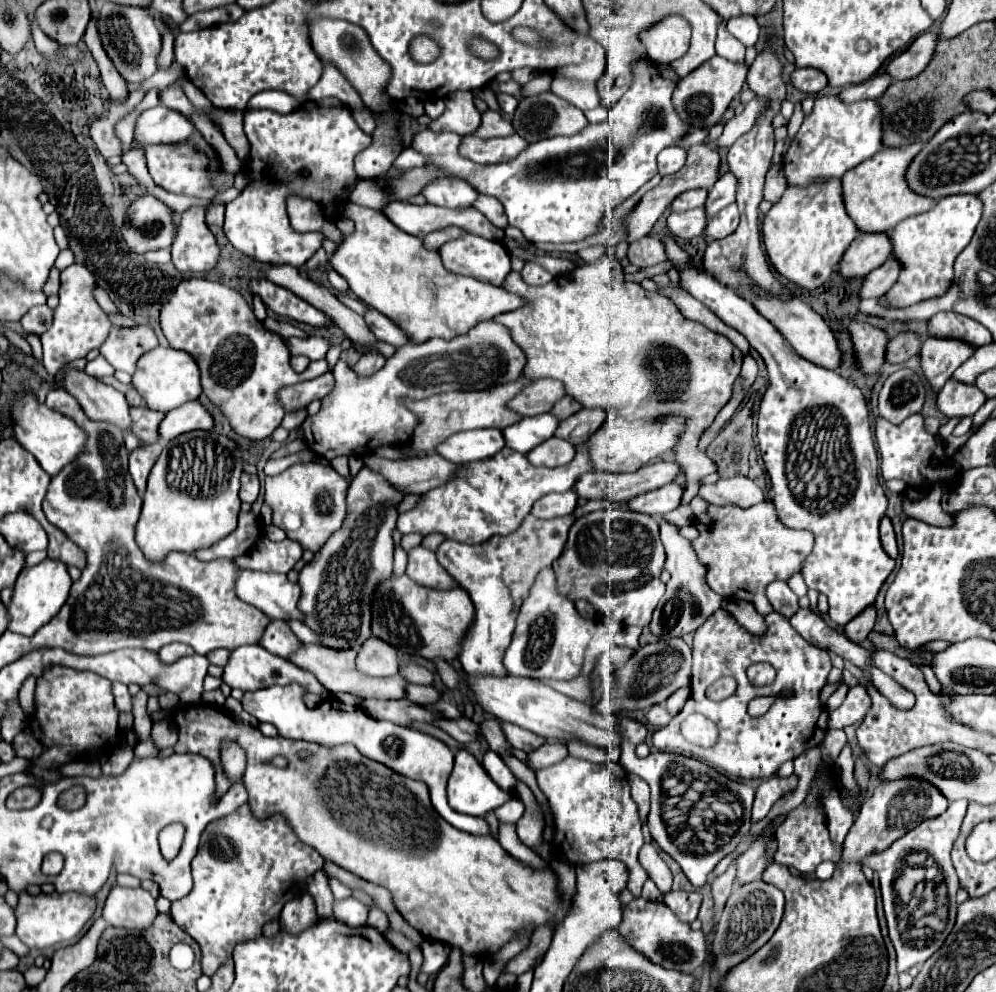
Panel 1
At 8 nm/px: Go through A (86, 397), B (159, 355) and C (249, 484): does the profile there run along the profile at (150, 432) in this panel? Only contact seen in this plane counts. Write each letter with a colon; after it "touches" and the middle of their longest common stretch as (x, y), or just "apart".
A: touches (130, 419)
B: touches (153, 409)
C: apart

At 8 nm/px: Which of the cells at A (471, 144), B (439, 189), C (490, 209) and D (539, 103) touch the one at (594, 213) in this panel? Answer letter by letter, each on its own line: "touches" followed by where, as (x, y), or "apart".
A: touches (486, 164)
B: touches (464, 180)
C: touches (500, 204)
D: touches (558, 135)

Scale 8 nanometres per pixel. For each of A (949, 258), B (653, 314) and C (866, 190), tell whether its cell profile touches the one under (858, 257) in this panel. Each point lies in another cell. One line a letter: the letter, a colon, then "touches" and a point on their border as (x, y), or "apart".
A: touches (890, 244)
B: apart
C: touches (873, 233)

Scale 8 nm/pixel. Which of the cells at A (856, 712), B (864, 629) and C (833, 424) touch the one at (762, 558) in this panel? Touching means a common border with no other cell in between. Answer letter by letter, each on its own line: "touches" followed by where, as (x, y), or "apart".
A: apart
B: apart
C: touches (794, 529)

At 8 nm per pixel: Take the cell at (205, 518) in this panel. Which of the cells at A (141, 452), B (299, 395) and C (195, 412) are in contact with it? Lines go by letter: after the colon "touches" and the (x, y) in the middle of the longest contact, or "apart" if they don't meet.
A: touches (151, 468)
B: apart
C: touches (188, 432)

